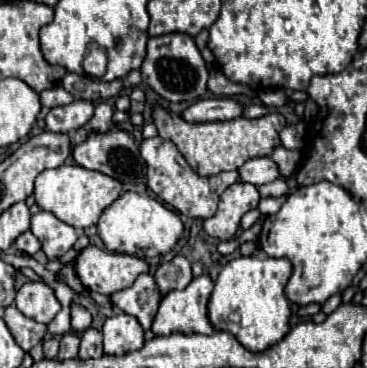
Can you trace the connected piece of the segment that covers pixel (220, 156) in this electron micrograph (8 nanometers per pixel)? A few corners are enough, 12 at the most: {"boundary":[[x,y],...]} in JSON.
{"boundary":[[282,113],[186,123],[152,121],[202,177],[236,171],[280,145]]}

